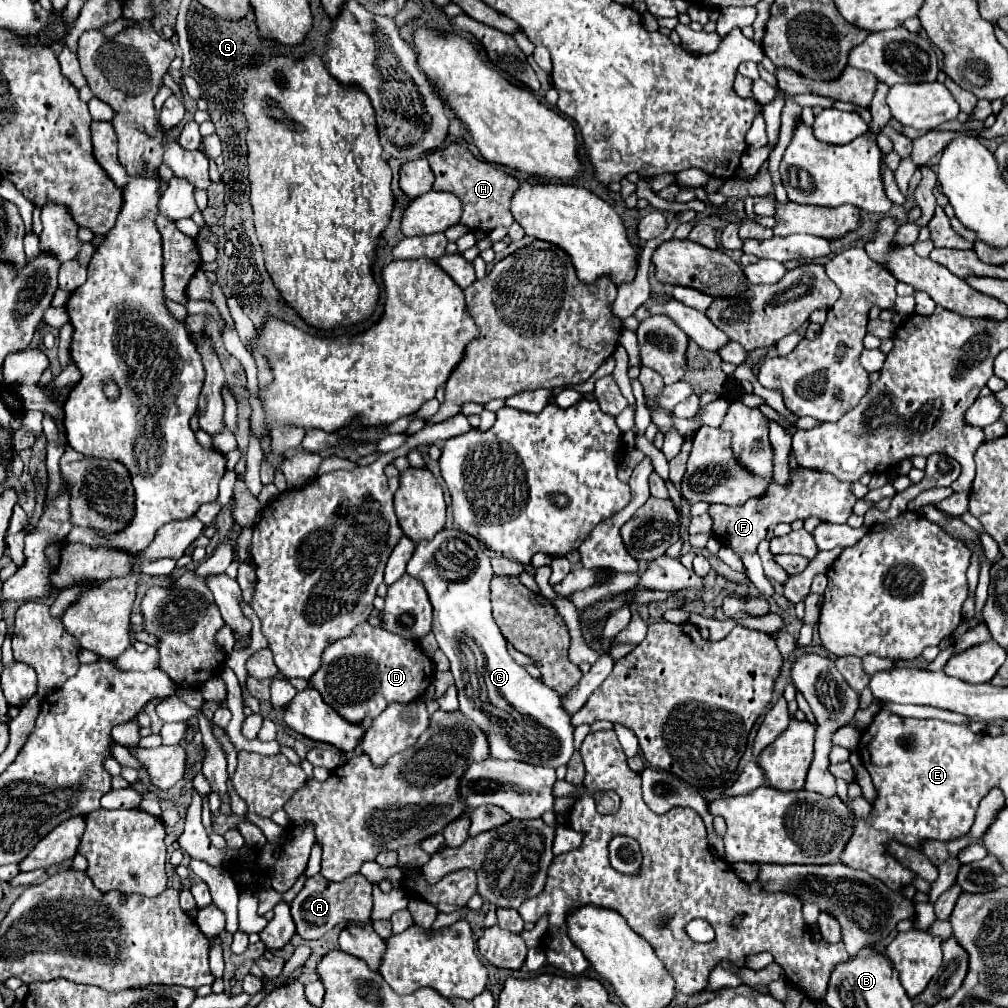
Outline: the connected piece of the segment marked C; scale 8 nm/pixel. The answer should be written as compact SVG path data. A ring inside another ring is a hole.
M442 530L432 540L422 540L416 544L414 556L410 558L406 572L412 578L420 580L430 596L430 602L434 606L432 632L436 636L438 648L450 660L450 672L458 688L460 710L462 714L466 714L466 718L470 718L472 722L482 726L482 730L486 730L486 736L490 738L490 756L498 760L520 760L520 762L552 766L552 768L566 766L574 754L574 728L570 724L570 714L562 710L560 696L552 688L532 678L526 672L526 668L518 666L512 660L512 656L506 652L506 640L492 618L492 606L490 606L492 566L490 566L490 558L484 552L484 546L476 538L460 530ZM462 636L472 638L476 650L462 650L460 648Z

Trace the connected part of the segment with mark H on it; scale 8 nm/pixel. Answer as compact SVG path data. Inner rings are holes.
M450 144L448 148L436 150L428 154L428 162L430 168L436 176L434 182L434 190L440 192L452 192L454 196L458 196L464 204L464 212L462 212L462 224L470 226L472 230L494 230L498 226L510 226L514 222L512 214L510 214L510 200L514 196L514 192L520 188L520 182L512 176L508 176L502 168L490 164L490 162L482 162L476 160L470 150L462 144Z

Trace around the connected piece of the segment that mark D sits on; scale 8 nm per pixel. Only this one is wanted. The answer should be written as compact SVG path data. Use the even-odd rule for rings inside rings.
M364 622L348 638L340 638L324 650L322 666L310 678L310 684L338 714L348 722L360 724L366 716L376 718L382 714L390 702L412 702L426 692L432 678L434 664L422 654L418 644Z

